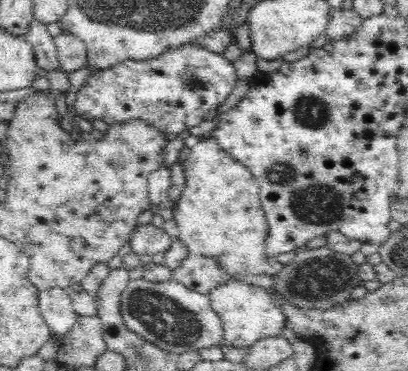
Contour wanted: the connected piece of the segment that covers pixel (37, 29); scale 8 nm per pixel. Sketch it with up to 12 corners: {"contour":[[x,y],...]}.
{"contour":[[34,19],[25,38],[42,70],[61,70],[55,39]]}

